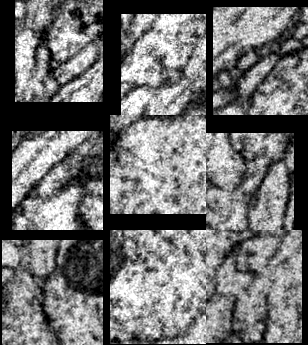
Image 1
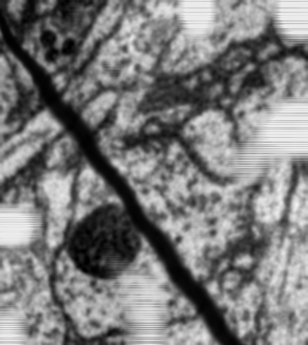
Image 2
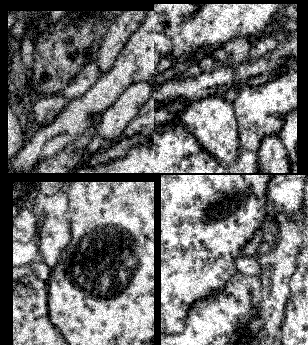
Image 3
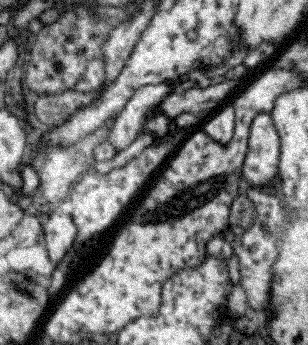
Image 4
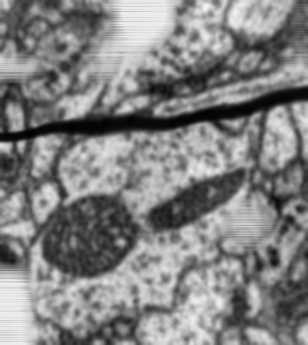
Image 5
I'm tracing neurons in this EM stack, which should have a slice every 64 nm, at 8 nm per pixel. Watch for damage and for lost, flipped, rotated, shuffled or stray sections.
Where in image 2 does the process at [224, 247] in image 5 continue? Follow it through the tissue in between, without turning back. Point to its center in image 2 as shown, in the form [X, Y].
[232, 279]

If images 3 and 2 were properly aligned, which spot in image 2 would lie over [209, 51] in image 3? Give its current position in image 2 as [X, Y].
[209, 57]

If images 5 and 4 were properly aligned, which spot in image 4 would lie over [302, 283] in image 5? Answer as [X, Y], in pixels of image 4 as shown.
[290, 283]

